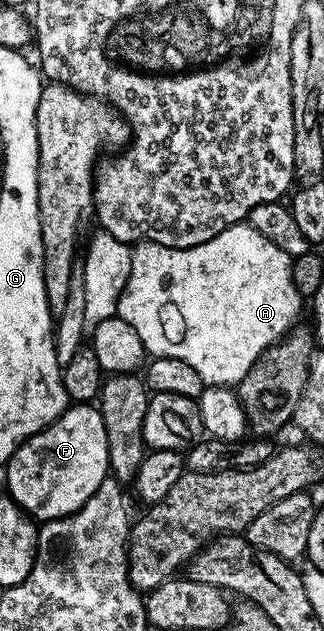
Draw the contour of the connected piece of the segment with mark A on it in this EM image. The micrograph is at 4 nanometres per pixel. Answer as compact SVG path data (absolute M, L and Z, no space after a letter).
M243 221L224 229L218 236L212 237L210 241L204 241L203 244L196 245L194 248L166 248L150 242L137 244L131 253L131 273L128 274L127 285L118 298L116 315L117 318L128 321L128 325L132 325L132 329L136 329L147 356L176 357L176 361L184 361L185 364L192 365L192 369L196 369L196 373L200 373L203 384L224 387L241 383L243 377L248 373L248 369L252 369L252 365L260 358L262 352L273 347L299 322L298 310L301 309L302 303L304 303L303 296L294 290L290 255L250 226L249 222Z

